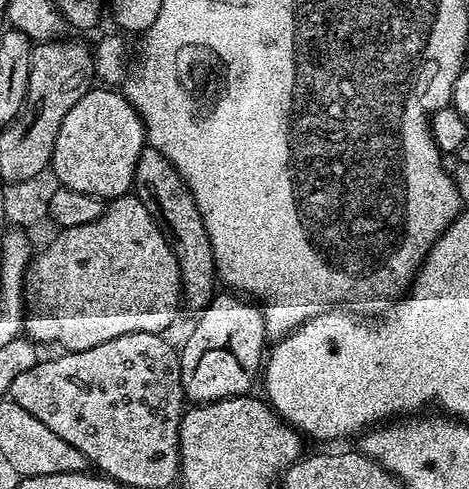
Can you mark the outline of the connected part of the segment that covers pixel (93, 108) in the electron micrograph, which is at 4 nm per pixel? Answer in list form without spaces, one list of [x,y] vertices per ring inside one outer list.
[[[94,88],[86,92],[86,96],[82,96],[82,100],[74,104],[74,108],[70,108],[70,112],[66,112],[66,120],[62,120],[62,128],[58,128],[58,140],[54,140],[50,167],[63,189],[86,192],[101,200],[111,200],[121,198],[132,190],[138,158],[142,156],[144,149],[146,137],[140,113],[128,103],[119,89]]]

